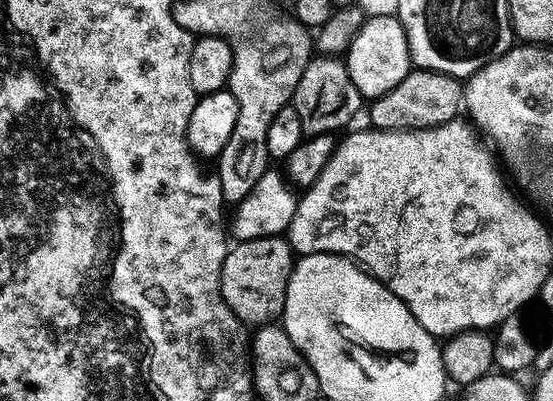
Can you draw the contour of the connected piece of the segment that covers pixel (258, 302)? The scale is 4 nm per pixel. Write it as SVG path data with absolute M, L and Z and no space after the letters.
M285 237L235 241L227 249L220 272L220 292L232 312L247 327L257 328L281 319L290 272L296 261Z

